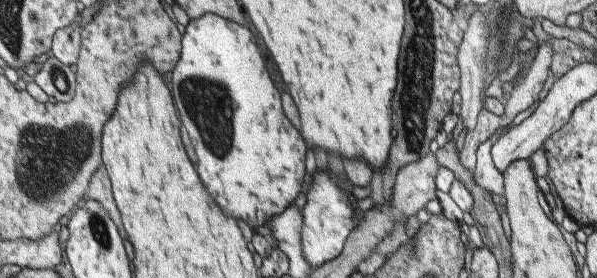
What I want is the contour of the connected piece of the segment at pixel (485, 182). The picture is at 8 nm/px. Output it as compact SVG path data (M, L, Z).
M509 125L499 126L487 140L483 141L475 152L475 168L472 173L472 180L482 189L495 195L503 195L504 183L502 173L499 172L491 161L490 149L497 141L497 138Z

